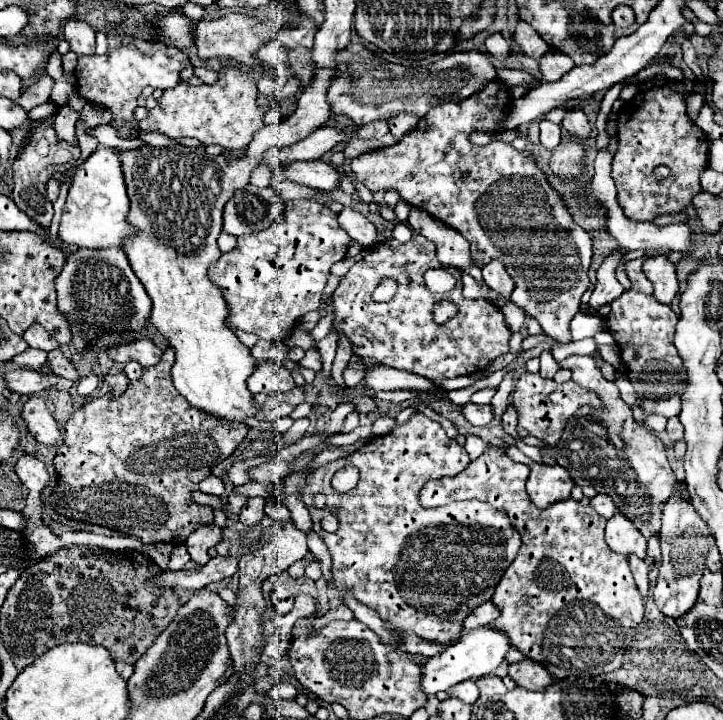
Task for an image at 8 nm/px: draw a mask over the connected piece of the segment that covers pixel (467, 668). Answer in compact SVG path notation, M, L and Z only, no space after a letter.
M491 624L477 626L475 630L469 630L467 634L463 634L461 640L451 644L443 654L427 660L423 678L421 678L421 688L427 696L431 696L431 694L437 694L439 690L449 690L451 686L463 680L471 680L471 678L475 680L475 678L487 676L505 660L505 654L509 648L511 648L511 642L507 634L503 634L501 630L495 630Z

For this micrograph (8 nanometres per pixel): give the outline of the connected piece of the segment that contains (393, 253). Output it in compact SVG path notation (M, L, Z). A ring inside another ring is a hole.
M413 236L407 244L399 244L397 240L377 244L341 278L341 284L331 298L333 328L349 338L353 356L417 372L429 380L439 382L483 372L489 362L509 352L511 330L505 324L505 314L489 300L459 298L457 316L445 324L435 324L435 298L423 284L423 274L429 268L441 268L441 264L435 258L435 244L423 236ZM381 276L391 276L399 282L397 298L387 304L373 302L371 298Z

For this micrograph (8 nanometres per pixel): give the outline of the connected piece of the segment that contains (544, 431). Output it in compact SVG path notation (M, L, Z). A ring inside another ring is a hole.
M523 372L517 378L511 402L519 412L519 428L527 430L531 436L539 438L543 444L549 444L549 446L555 446L559 442L567 426L567 420L577 412L577 408L591 406L595 410L603 410L603 402L597 398L595 392L579 388L571 380L565 384L557 384L555 380L549 380L549 378L543 378L541 374L531 374L531 372Z

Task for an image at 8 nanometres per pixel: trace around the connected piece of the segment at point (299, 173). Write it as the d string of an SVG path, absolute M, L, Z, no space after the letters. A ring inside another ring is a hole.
M309 160L309 162L293 162L279 174L283 180L305 184L319 190L333 190L337 188L337 170L329 162Z

